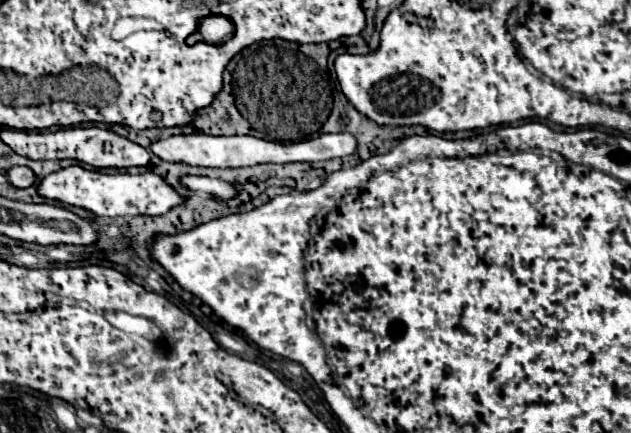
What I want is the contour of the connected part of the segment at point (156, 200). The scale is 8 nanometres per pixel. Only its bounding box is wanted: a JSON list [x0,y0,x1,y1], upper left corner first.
[38,166,186,218]

